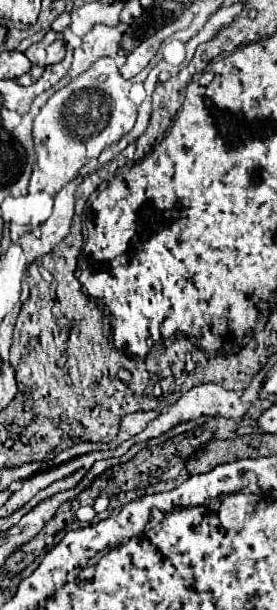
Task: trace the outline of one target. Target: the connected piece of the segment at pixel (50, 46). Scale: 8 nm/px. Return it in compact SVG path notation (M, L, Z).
M48 31L46 37L40 43L34 43L32 47L28 47L24 51L24 55L30 59L32 65L46 67L52 63L60 63L64 59L64 51L66 51L66 45L64 45L64 39L60 37L60 33Z

